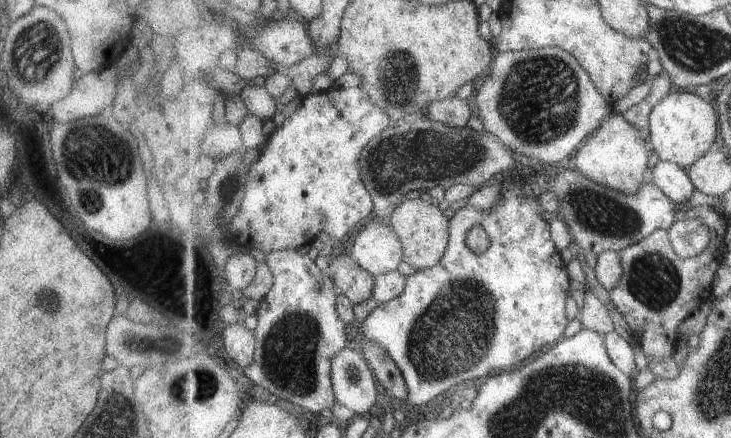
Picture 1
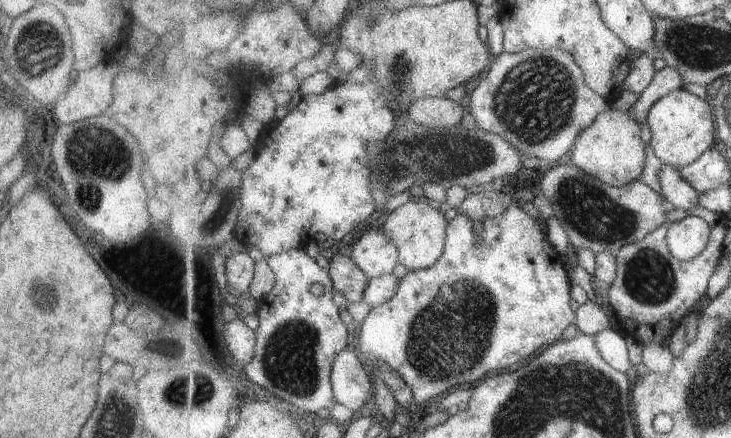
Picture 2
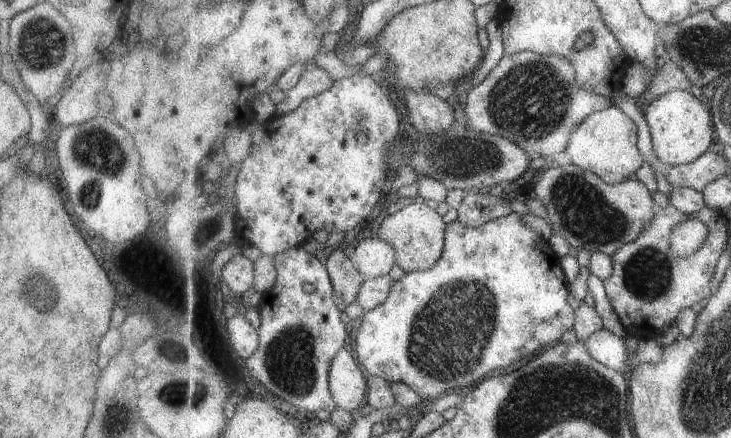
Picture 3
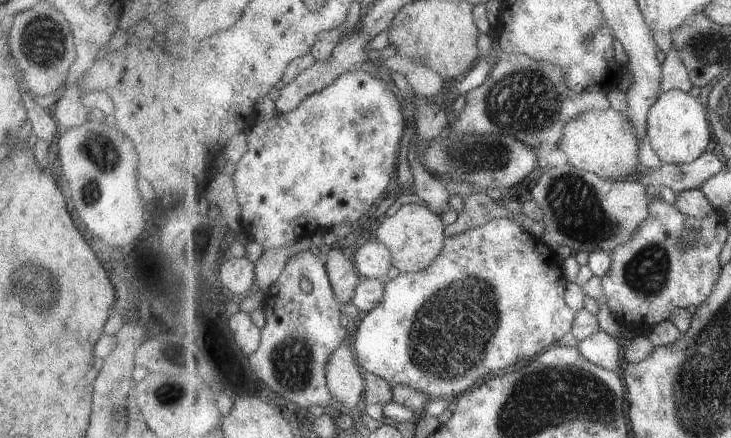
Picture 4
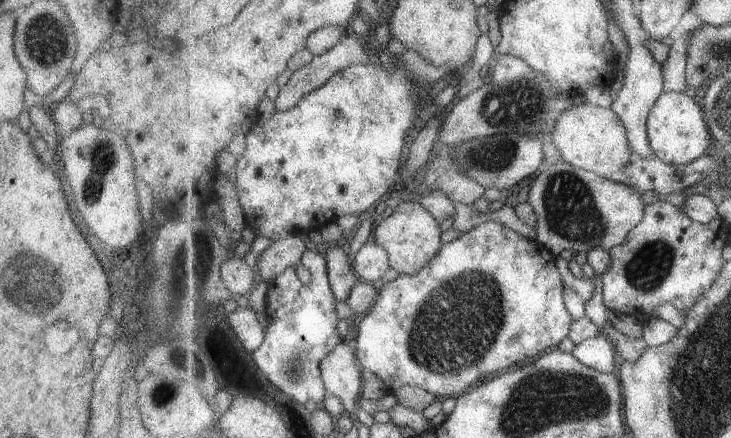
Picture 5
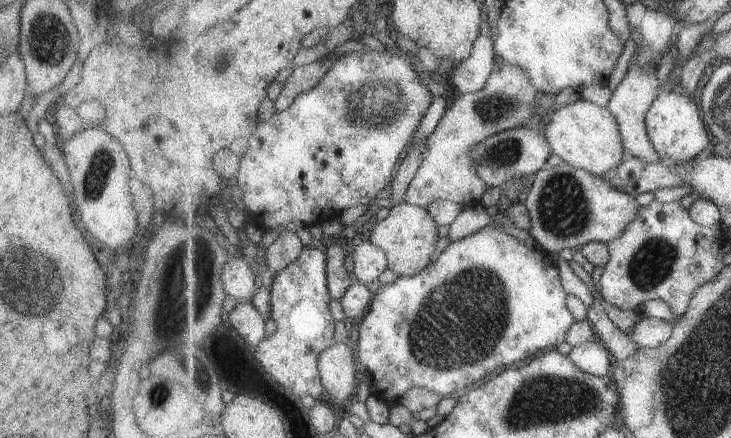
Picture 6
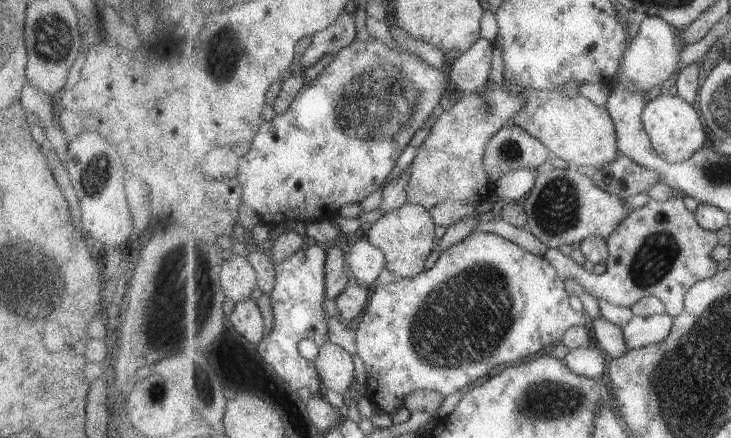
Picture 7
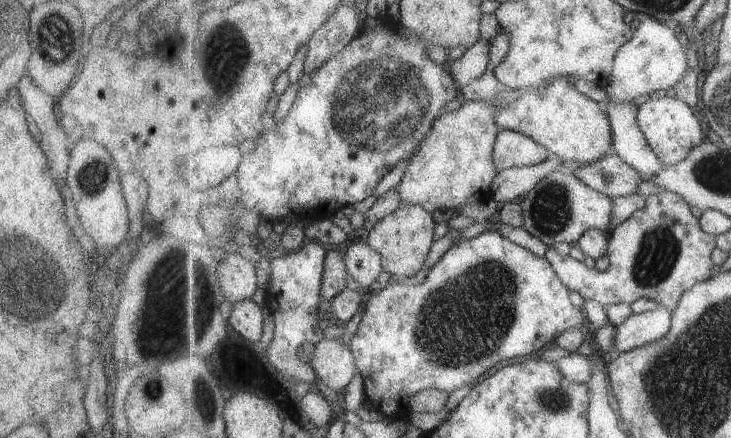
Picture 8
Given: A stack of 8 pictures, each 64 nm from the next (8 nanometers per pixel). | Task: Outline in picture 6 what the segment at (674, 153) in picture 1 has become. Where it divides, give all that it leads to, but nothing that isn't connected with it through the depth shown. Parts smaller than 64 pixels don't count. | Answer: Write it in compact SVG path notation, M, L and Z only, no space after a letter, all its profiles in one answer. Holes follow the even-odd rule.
M662 91L659 98L653 102L651 110L647 112L646 126L651 137L651 142L657 149L661 161L667 165L691 162L705 154L706 147L714 142L708 126L701 118L702 110L691 100L691 97L676 94L673 91Z

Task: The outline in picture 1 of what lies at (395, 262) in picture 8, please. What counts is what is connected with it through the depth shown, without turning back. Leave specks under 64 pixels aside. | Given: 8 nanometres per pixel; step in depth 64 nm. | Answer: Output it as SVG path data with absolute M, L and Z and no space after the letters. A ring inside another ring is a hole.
M426 195L401 203L389 217L391 228L397 232L404 244L404 262L416 270L435 266L449 246L450 220L443 214L436 201Z

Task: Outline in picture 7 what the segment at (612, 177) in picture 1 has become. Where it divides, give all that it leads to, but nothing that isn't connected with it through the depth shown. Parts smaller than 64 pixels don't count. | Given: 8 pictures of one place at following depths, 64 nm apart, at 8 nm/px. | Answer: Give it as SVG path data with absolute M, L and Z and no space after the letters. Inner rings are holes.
M530 88L523 98L527 100L525 110L517 112L511 124L521 126L531 136L537 137L551 154L567 161L571 167L587 166L589 169L601 170L619 158L619 138L606 105L597 105L592 98L581 95L569 98L561 89L542 91Z

